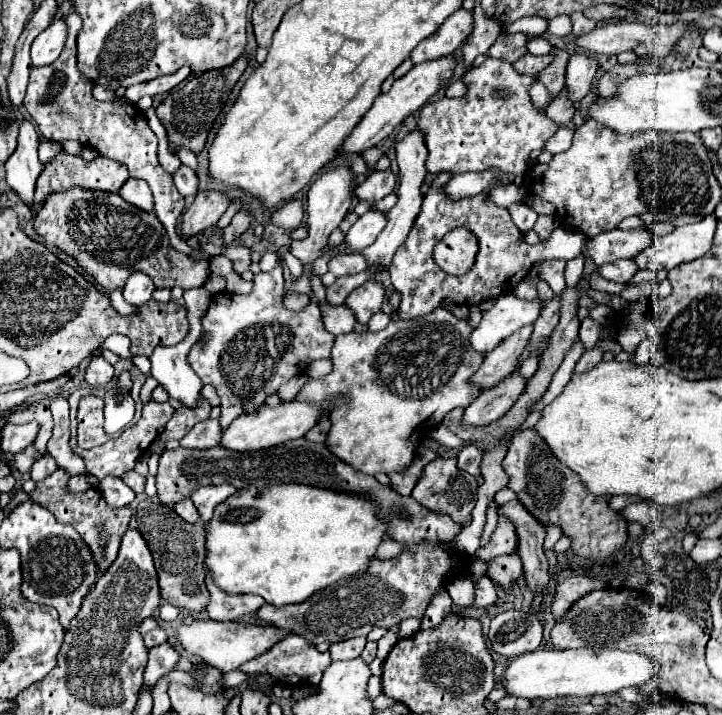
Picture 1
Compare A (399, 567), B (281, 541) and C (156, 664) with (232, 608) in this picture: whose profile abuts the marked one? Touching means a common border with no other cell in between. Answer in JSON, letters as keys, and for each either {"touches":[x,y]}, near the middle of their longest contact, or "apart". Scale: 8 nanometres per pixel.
{"A":{"touches":[258,607]},"B":{"touches":[233,594]},"C":"apart"}

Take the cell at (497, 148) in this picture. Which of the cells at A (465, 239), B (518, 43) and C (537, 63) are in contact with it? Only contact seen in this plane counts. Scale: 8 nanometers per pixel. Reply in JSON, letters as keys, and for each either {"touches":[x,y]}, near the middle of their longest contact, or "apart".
{"A":"apart","B":{"touches":[500,59]},"C":{"touches":[522,73]}}

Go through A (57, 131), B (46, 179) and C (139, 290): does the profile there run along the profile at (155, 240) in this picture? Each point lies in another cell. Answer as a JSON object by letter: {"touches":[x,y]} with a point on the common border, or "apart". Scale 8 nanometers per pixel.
{"A":{"touches":[172,245]},"B":{"touches":[82,188]},"C":{"touches":[141,271]}}

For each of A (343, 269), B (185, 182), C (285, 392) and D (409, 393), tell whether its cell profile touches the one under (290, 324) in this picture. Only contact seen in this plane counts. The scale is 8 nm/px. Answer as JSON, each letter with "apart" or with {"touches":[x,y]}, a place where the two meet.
{"A":"apart","B":"apart","C":{"touches":[288,380]},"D":{"touches":[332,346]}}

